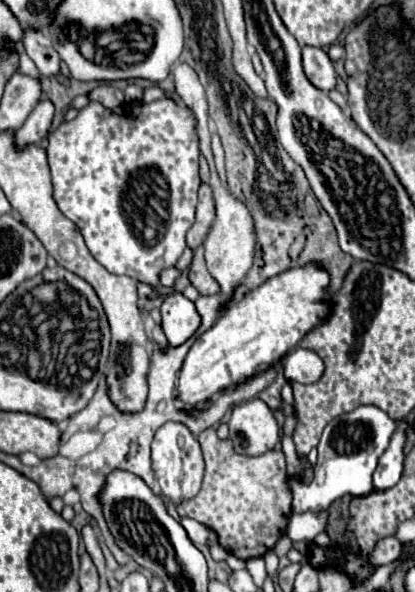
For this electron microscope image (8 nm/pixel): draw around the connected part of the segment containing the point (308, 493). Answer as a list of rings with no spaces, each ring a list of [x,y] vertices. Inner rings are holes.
[[[359,406],[339,418],[333,418],[321,436],[317,446],[317,466],[311,484],[302,485],[296,478],[288,478],[287,484],[293,490],[292,511],[301,514],[307,510],[325,510],[341,496],[365,496],[373,490],[373,472],[379,456],[385,452],[397,422],[377,406]],[[351,444],[355,446],[349,446]]]

